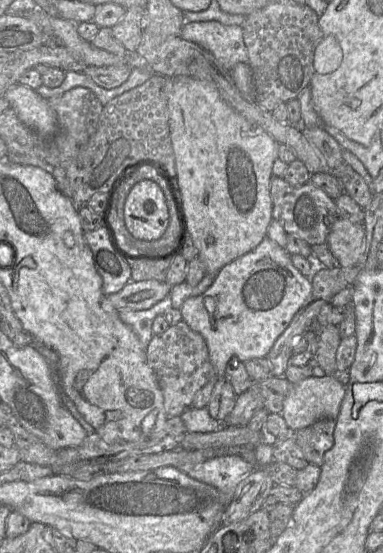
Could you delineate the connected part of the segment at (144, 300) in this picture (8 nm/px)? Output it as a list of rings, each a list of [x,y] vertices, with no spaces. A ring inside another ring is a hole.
[[[129,281],[119,292],[106,296],[114,309],[147,310],[171,292],[165,281]]]

